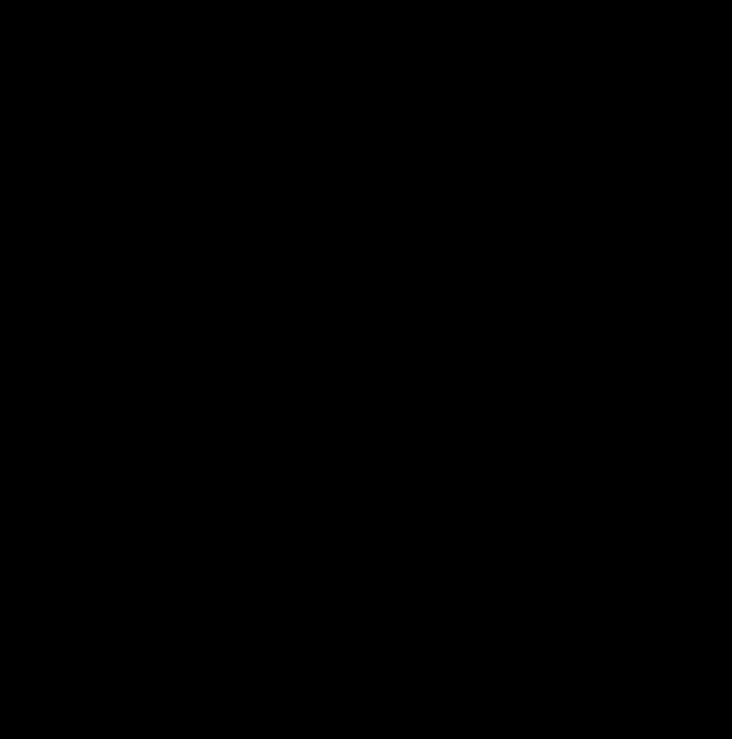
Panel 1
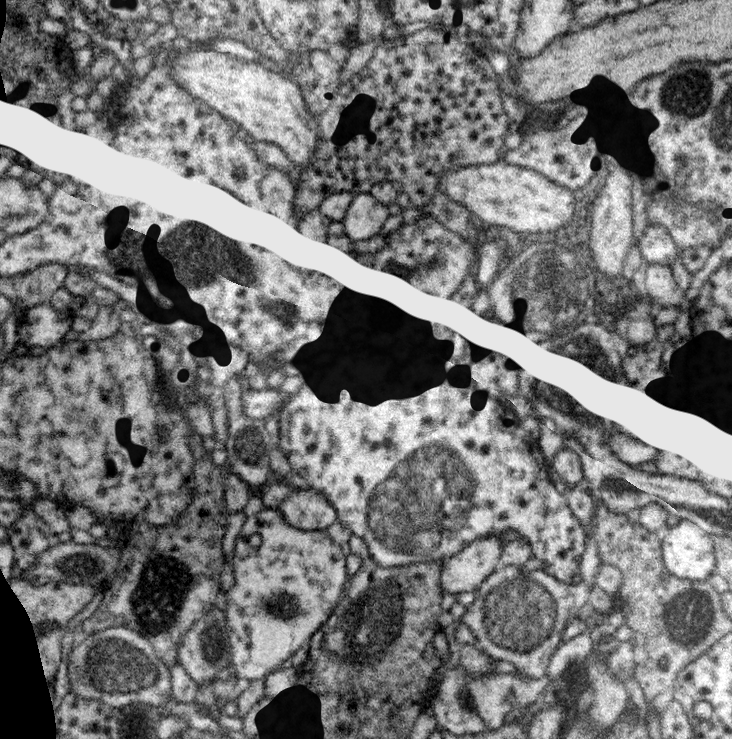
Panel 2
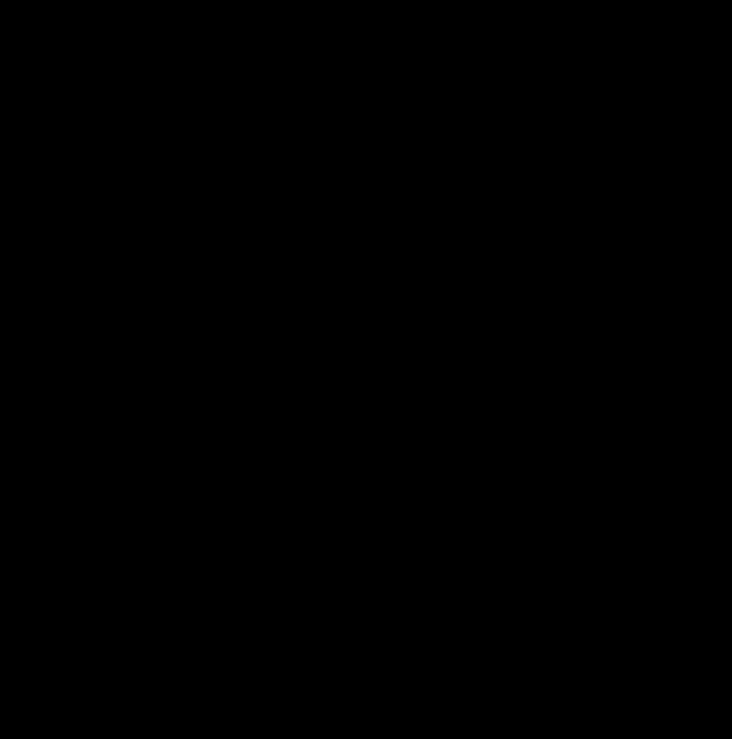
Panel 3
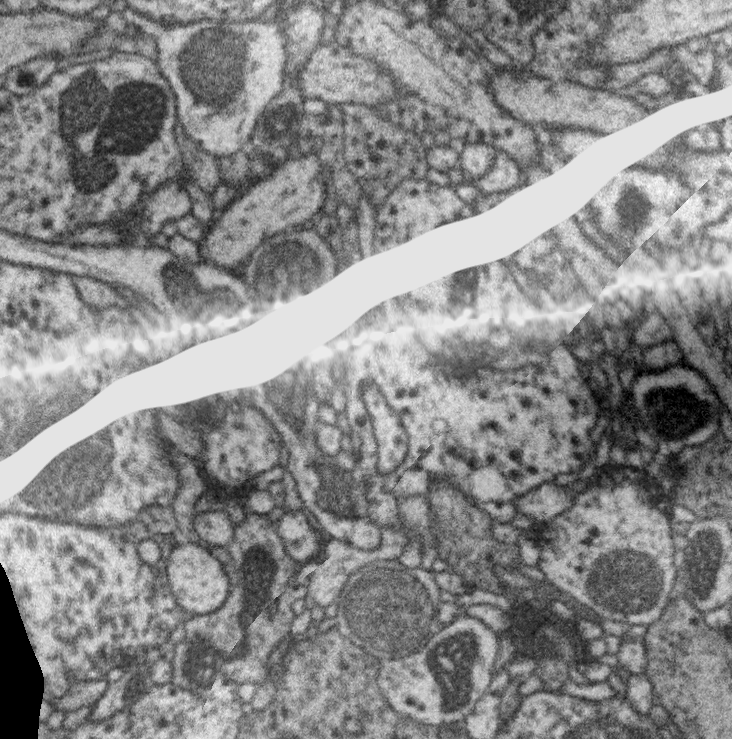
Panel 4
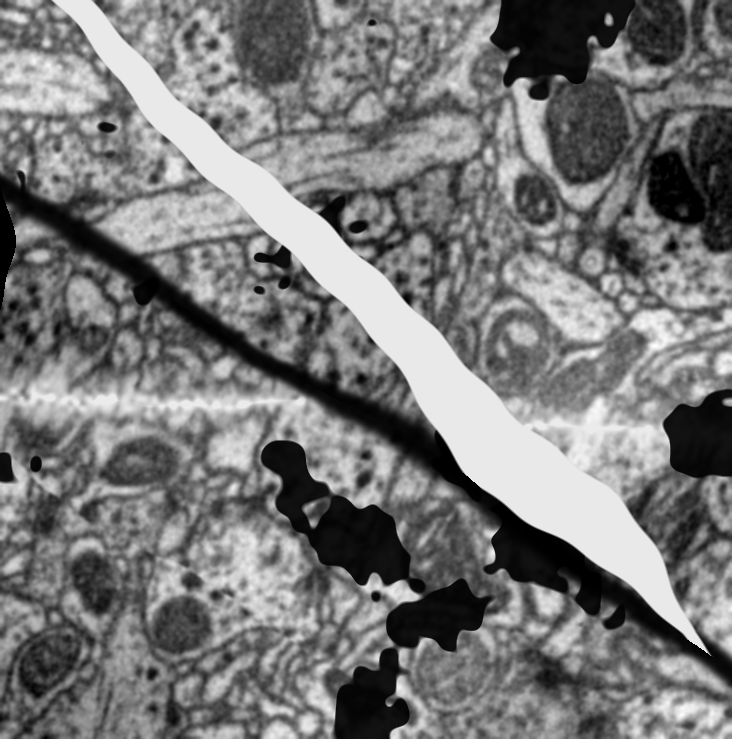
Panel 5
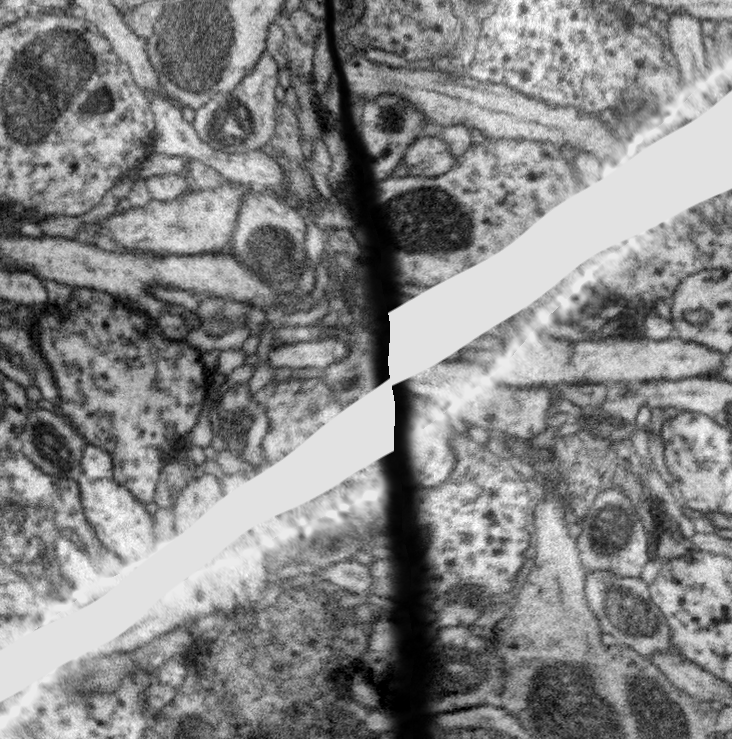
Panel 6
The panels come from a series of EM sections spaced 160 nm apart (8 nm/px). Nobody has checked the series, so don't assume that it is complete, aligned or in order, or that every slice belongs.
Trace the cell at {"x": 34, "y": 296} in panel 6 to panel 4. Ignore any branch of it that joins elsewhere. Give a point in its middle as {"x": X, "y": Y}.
{"x": 95, "y": 293}

